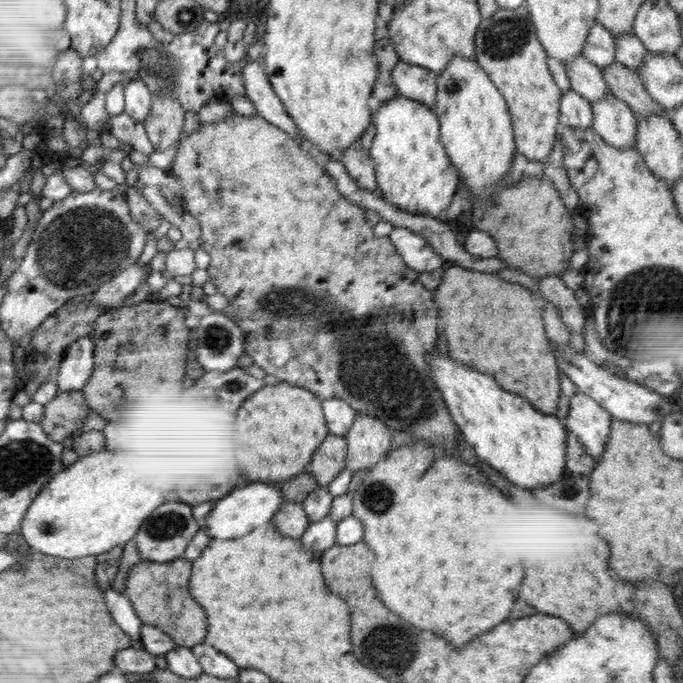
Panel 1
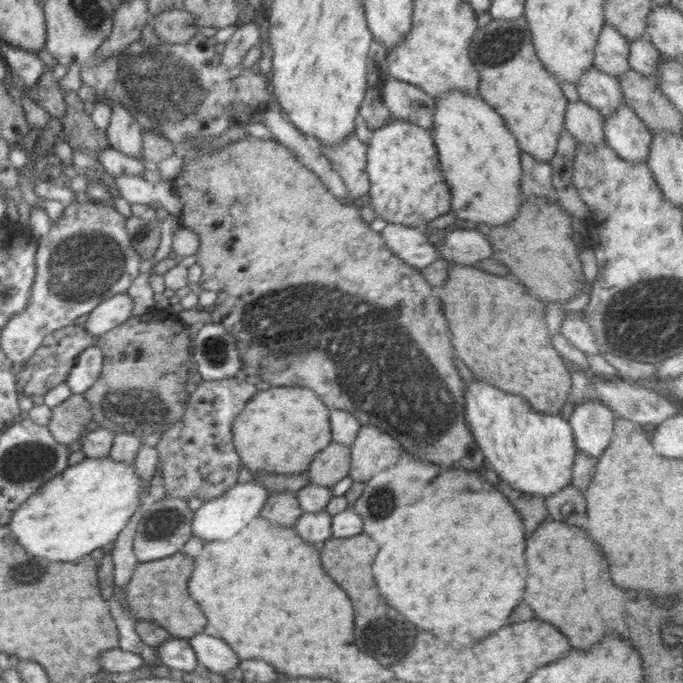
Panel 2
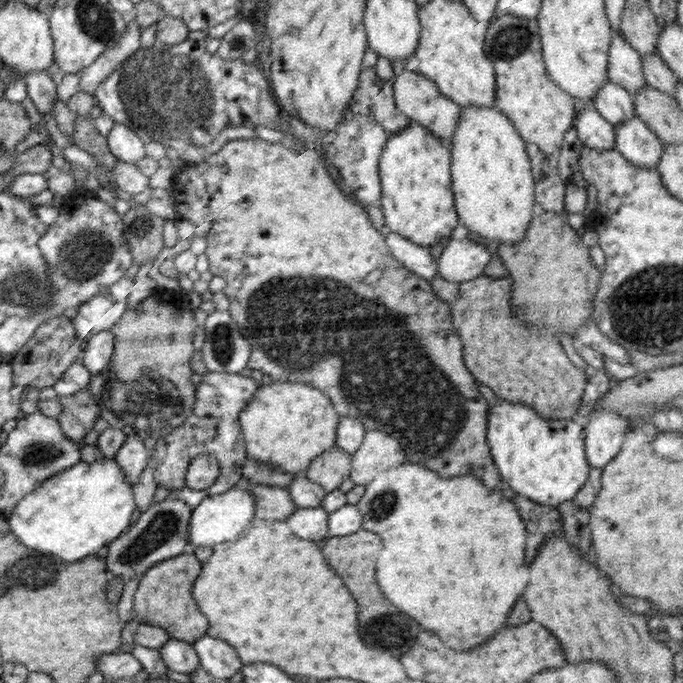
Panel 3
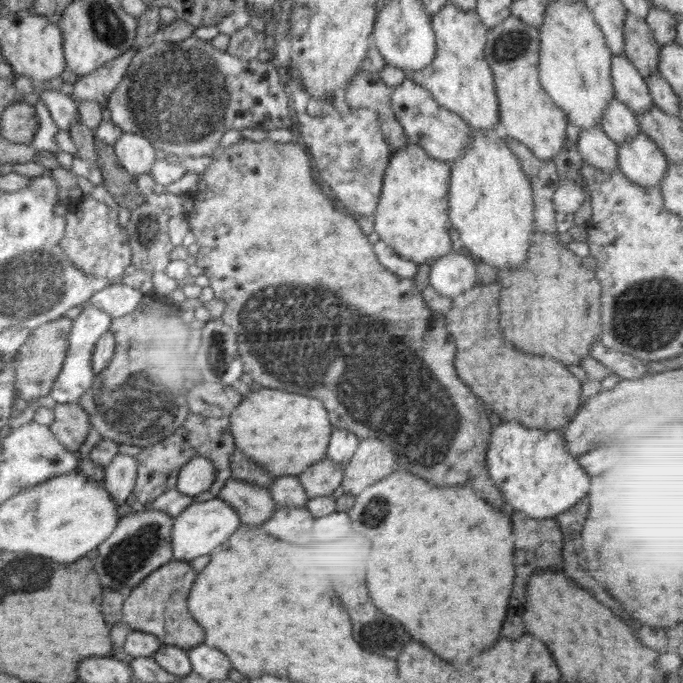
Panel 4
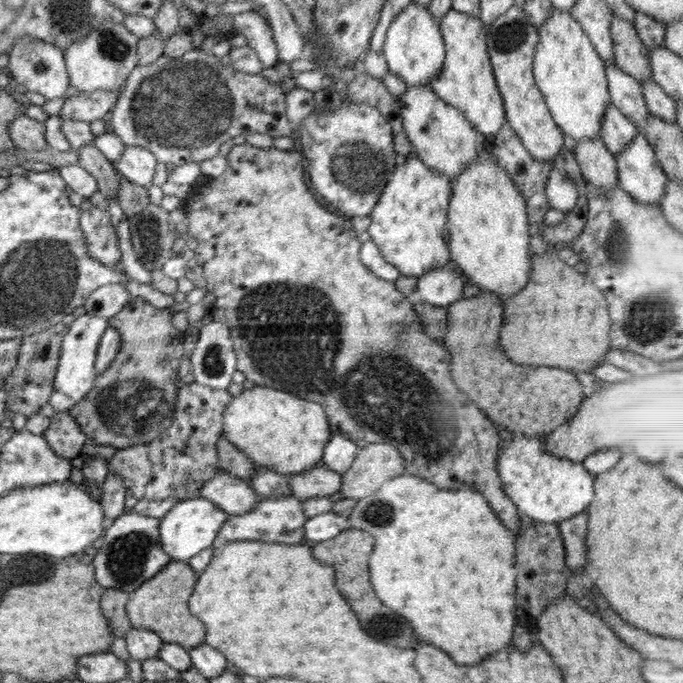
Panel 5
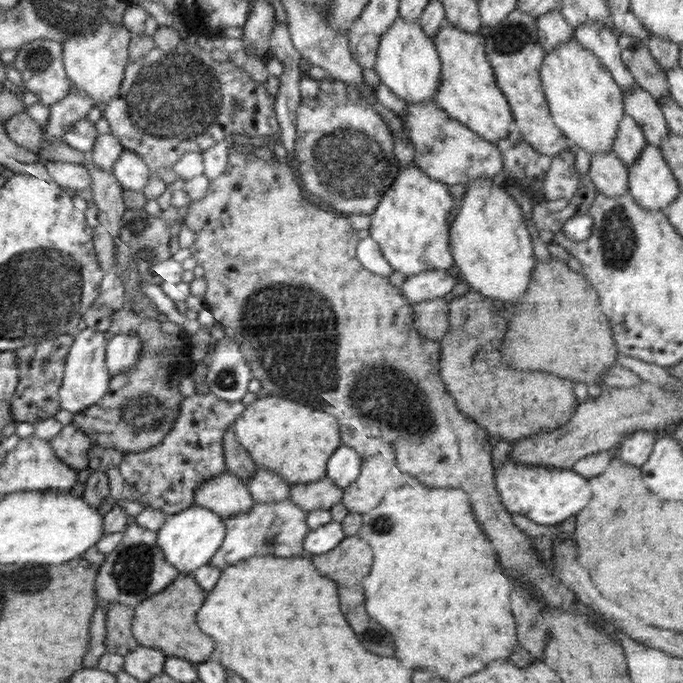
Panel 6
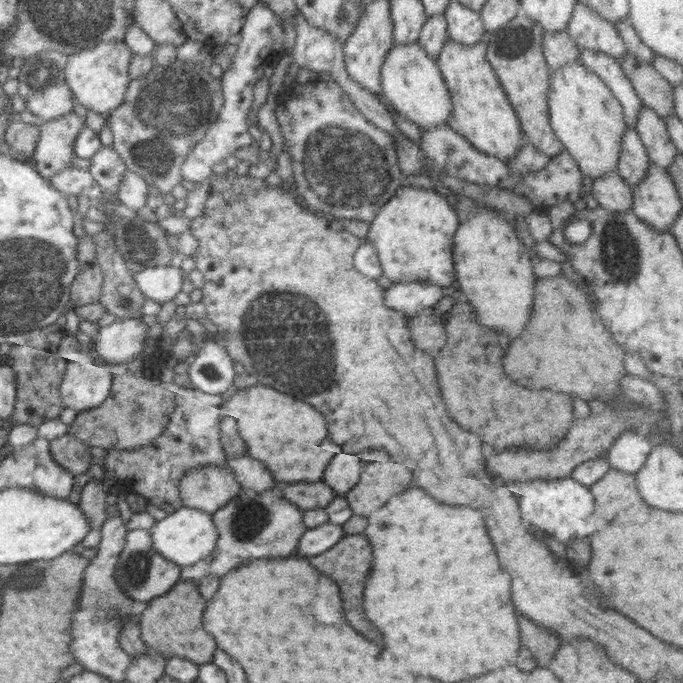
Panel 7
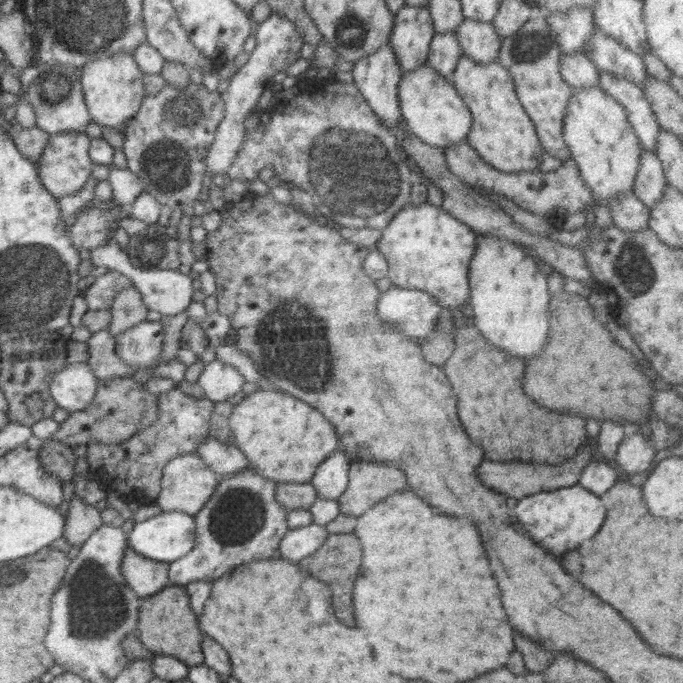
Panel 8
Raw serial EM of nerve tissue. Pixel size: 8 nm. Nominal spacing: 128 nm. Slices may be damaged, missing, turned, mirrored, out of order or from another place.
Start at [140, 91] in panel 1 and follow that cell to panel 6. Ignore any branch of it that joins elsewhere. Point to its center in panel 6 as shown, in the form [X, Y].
[130, 171]

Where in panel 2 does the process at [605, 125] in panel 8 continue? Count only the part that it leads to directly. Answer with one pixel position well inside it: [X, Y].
[566, 11]

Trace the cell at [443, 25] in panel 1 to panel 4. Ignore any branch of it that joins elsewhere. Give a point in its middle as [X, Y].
[460, 79]

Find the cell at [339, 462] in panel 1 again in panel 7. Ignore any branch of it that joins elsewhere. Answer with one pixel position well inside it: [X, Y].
[318, 496]

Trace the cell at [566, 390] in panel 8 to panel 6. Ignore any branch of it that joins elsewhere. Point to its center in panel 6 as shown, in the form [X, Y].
[558, 327]

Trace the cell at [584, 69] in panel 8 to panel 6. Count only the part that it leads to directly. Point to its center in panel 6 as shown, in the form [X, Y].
[553, 30]

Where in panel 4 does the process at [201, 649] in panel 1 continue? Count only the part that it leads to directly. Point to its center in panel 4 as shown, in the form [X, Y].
[213, 666]

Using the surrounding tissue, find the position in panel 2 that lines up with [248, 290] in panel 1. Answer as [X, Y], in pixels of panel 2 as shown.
[243, 296]

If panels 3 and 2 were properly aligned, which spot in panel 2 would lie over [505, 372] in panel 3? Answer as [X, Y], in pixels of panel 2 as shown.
[497, 370]

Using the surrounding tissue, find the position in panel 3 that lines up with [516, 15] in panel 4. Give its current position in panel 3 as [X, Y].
[522, 11]

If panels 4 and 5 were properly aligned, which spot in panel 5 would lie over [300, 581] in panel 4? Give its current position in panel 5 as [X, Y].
[301, 577]

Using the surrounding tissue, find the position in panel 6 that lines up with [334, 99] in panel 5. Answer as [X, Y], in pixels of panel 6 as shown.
[322, 91]

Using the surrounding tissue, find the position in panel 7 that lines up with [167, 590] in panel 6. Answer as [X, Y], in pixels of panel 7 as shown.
[169, 587]

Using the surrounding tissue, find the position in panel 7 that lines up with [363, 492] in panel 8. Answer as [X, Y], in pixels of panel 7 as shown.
[372, 496]

